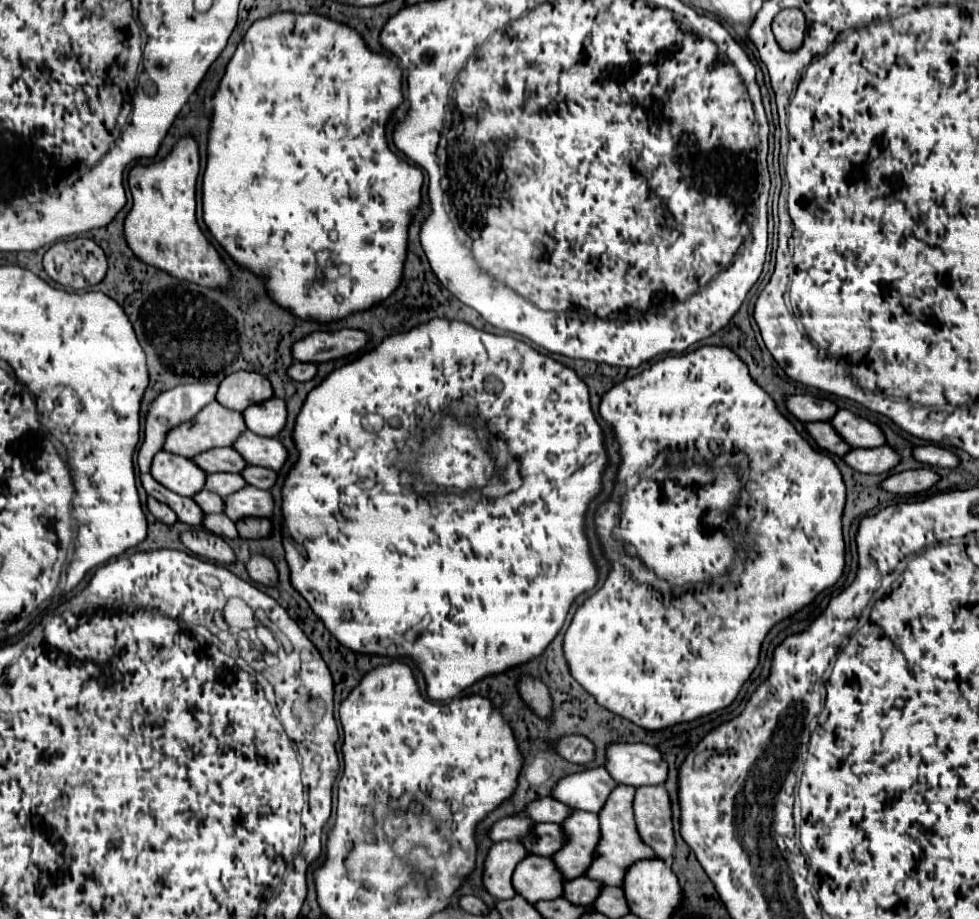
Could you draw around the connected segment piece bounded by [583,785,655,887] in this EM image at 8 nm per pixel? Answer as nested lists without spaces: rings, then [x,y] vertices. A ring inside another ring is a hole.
[[[615,785],[613,791],[609,793],[603,809],[599,811],[599,825],[601,825],[601,837],[595,847],[595,857],[587,871],[583,873],[589,879],[603,881],[607,885],[621,887],[623,883],[623,871],[635,861],[635,859],[651,859],[655,857],[649,847],[645,847],[635,831],[635,821],[633,821],[633,791],[635,787],[631,785]]]

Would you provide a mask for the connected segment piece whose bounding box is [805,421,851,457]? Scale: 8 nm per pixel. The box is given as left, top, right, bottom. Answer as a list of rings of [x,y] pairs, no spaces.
[[[813,421],[813,423],[805,423],[805,431],[813,437],[813,441],[827,453],[835,453],[835,455],[845,455],[851,447],[835,433],[833,427],[829,427],[829,423],[825,421]]]

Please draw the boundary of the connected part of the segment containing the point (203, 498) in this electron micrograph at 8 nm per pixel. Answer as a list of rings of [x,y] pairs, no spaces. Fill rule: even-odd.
[[[207,489],[195,493],[195,497],[191,497],[205,513],[221,513],[223,511],[223,499]]]

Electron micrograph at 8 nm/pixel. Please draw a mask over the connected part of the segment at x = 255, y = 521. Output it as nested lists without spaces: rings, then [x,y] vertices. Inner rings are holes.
[[[245,517],[245,519],[239,519],[235,525],[237,525],[239,537],[245,537],[245,539],[267,537],[271,531],[271,523],[265,517]]]

